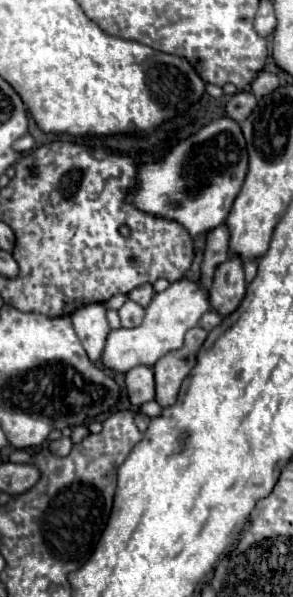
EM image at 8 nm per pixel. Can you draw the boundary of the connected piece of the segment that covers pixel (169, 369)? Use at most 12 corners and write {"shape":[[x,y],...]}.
{"shape":[[207,332],[185,334],[183,348],[153,366],[161,408],[177,400],[181,382],[195,364]]}

